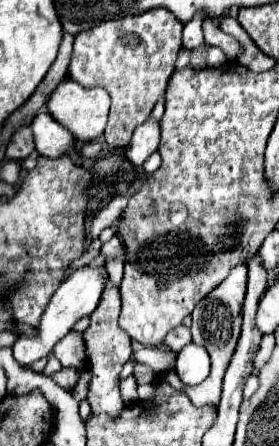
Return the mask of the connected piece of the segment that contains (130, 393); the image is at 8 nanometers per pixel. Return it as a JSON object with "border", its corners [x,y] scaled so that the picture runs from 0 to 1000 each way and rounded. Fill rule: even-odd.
{"border":[[[459,843],[430,857],[430,879],[437,879],[437,892],[452,906],[466,901],[487,901],[495,897],[495,883],[487,883],[487,848],[480,843]]]}

